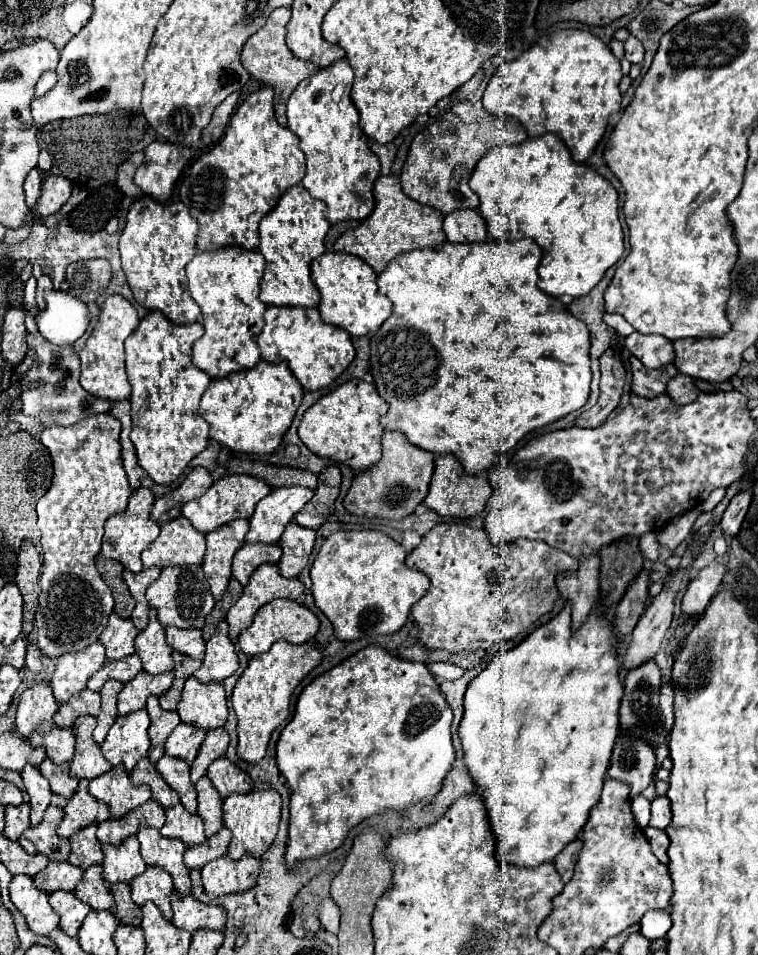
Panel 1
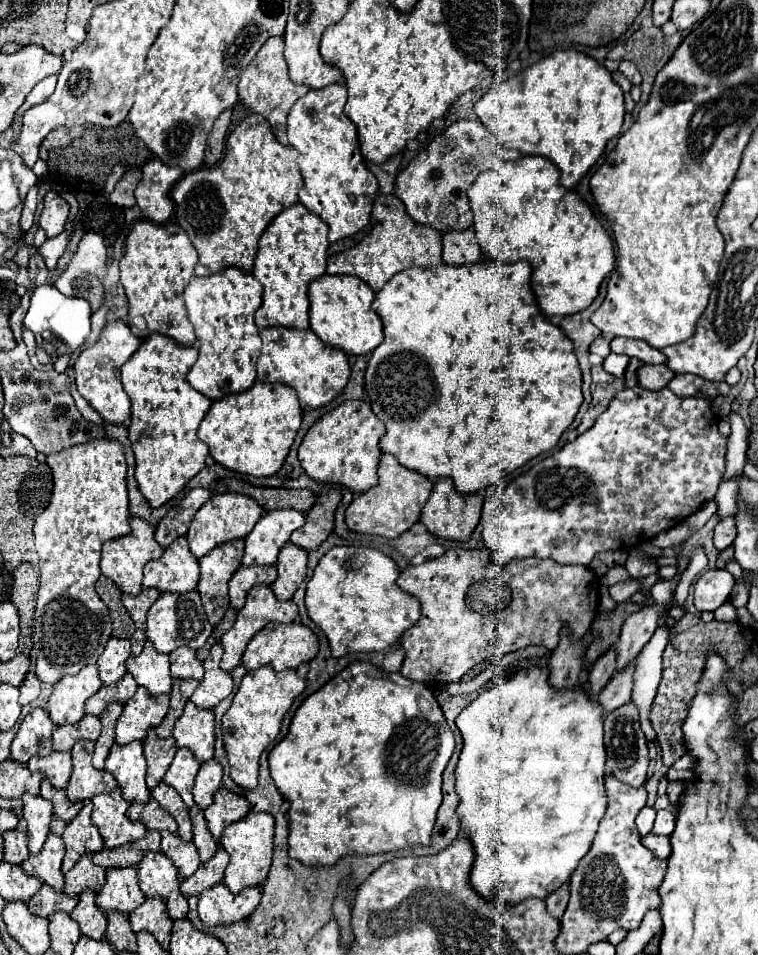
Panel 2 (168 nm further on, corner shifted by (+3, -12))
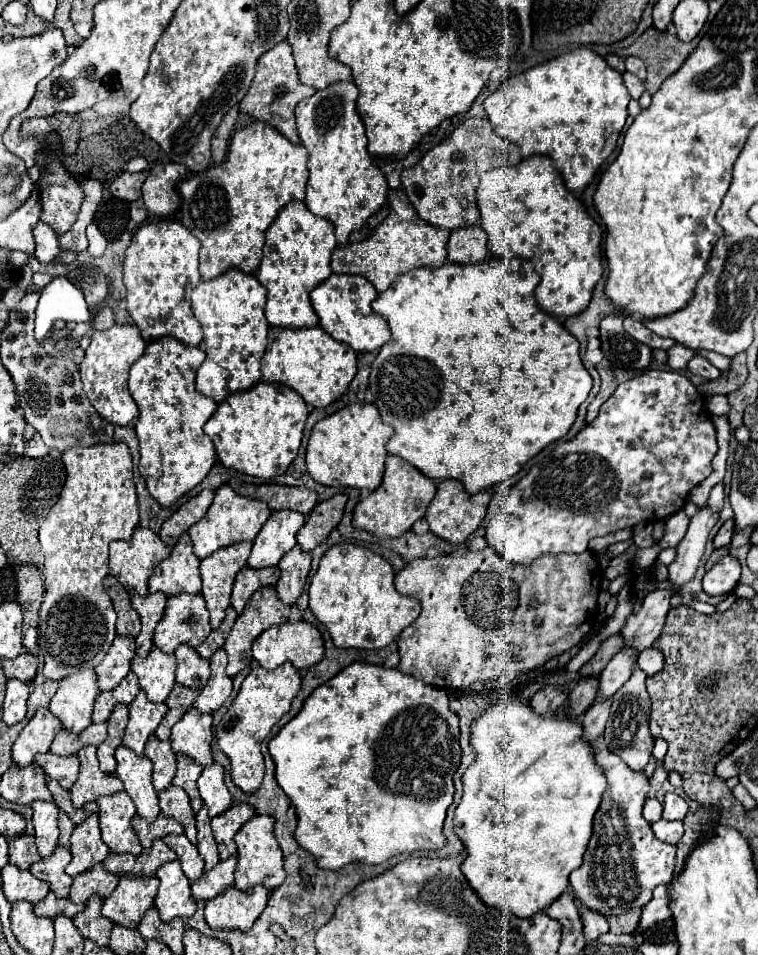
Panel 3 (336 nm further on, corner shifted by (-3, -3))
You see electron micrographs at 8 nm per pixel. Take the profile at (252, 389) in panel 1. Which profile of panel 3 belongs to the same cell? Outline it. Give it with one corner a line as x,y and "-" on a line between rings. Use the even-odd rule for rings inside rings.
260,380
254,388
234,392
222,400
212,418
206,422
204,432
212,438
218,460
224,466
268,480
280,476
296,458
306,418
308,408
302,396
286,384

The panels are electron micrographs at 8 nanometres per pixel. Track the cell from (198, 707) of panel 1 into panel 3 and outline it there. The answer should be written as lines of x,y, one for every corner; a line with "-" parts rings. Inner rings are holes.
190,708
174,726
172,726
172,750
188,754
194,762
210,766
212,758
212,714
200,714
196,708

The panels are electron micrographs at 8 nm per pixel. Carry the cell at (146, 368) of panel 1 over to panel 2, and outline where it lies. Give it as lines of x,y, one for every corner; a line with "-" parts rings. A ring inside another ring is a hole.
150,335
142,341
138,351
130,357
126,365
122,365
122,385
132,401
132,417
130,417
130,443
136,457
136,481
138,487
150,507
160,507
178,495
186,483
200,473
208,457
208,445
198,439
198,425
206,411
210,409
212,401
200,395
192,385
186,381
190,367
198,359
196,347
180,347
176,341
164,335

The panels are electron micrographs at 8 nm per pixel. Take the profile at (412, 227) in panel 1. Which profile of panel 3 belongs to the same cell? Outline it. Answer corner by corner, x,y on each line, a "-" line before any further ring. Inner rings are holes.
390,190
388,192
388,216
382,224
372,232
370,238
362,240
360,244
346,244
336,246
332,252
332,270
336,274
358,274
366,276
378,292
386,290
398,274
412,270
416,266
442,266
446,262
446,244
448,244
448,230
426,224
410,204
404,190

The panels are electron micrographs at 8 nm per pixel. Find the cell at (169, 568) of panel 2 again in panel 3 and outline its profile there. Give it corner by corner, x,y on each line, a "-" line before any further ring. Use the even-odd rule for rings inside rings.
188,532
178,538
178,544
172,548
170,556
154,568
148,586
150,592
160,590
166,596
180,592
200,592
200,558
192,552
192,540

